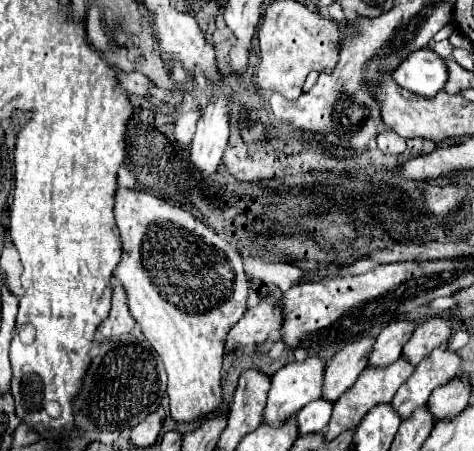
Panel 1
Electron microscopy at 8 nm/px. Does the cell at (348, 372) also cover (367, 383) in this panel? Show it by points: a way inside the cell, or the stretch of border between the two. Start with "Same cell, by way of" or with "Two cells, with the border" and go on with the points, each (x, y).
Two cells, with the border (335, 402), (340, 398), (340, 395), (344, 394), (344, 391), (347, 391), (354, 385), (360, 373), (369, 364)

